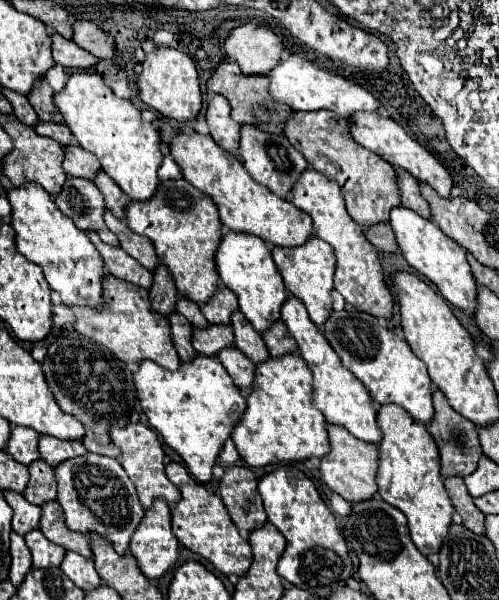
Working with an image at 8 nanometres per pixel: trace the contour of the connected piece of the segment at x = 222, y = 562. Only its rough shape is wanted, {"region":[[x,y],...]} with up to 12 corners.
{"region":[[177,462],[173,534],[223,574],[245,574],[249,542],[221,498]]}

